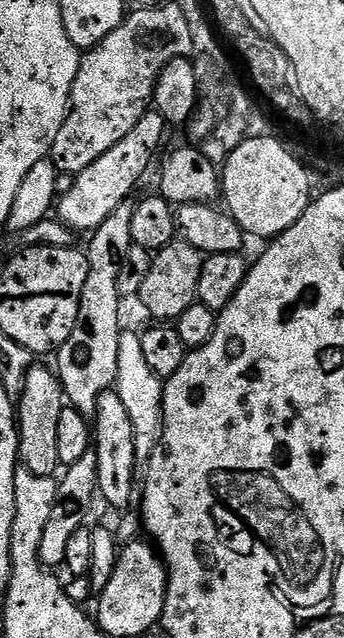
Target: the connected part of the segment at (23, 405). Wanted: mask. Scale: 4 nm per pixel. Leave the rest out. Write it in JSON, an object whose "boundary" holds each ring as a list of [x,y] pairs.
{"boundary":[[[34,363],[27,373],[24,389],[16,401],[18,427],[18,459],[21,468],[41,477],[54,477],[59,472],[60,454],[56,451],[56,426],[60,424],[60,411],[64,407],[62,385],[53,368],[45,369]]]}

